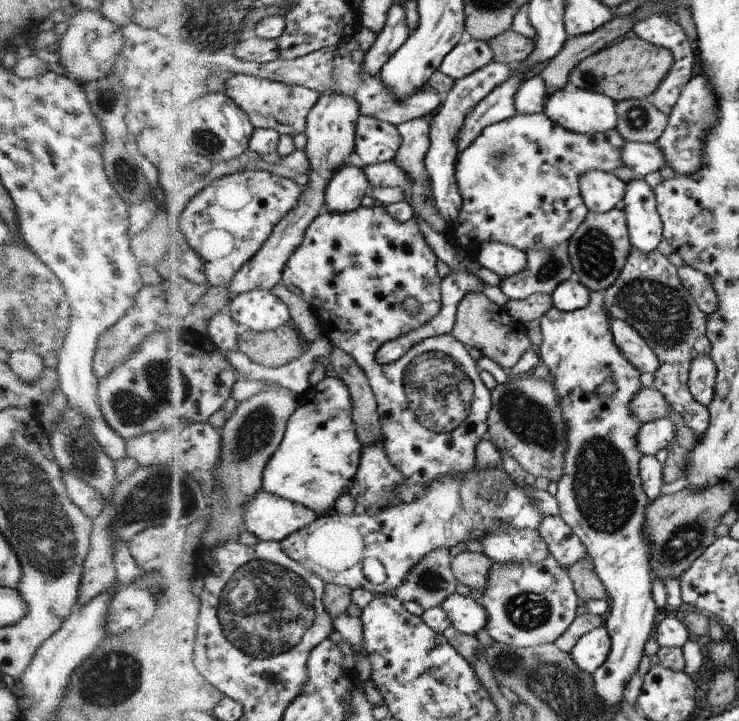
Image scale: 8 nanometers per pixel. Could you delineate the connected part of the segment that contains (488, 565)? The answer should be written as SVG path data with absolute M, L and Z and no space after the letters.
M466 549L451 560L451 570L457 582L478 590L487 586L493 564L483 553Z

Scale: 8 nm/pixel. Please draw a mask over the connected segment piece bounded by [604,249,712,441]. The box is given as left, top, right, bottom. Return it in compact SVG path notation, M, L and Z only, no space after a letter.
M632 249L620 277L604 292L604 298L612 319L629 322L652 345L659 361L652 388L665 396L672 410L682 416L696 440L700 441L712 419L708 408L693 398L688 381L693 359L701 353L709 354L712 342L708 338L708 316L685 290L677 268L658 251L642 253Z

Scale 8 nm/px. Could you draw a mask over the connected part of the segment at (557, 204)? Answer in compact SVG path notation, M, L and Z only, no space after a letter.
M533 113L530 115L516 114L507 120L487 125L486 129L483 129L479 133L472 144L460 152L455 161L455 178L460 197L462 198L462 205L458 219L455 223L450 224L445 234L450 239L449 244L455 249L459 256L462 259L466 259L467 262L476 259L480 254L481 246L486 242L503 243L510 247L516 247L517 250L524 252L529 249L556 249L559 245L566 244L572 237L572 234L578 230L578 226L584 222L589 212L581 196L581 177L591 171L610 172L618 169L620 166L624 166L623 157L626 144L627 142L624 140L622 134L616 130L592 135L575 134L566 131L564 127L560 127L557 123L552 122L552 120L543 113Z

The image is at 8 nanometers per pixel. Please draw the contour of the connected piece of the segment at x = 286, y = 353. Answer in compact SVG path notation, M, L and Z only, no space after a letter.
M295 324L265 332L247 328L241 336L240 351L266 368L280 368L305 356L305 344Z

